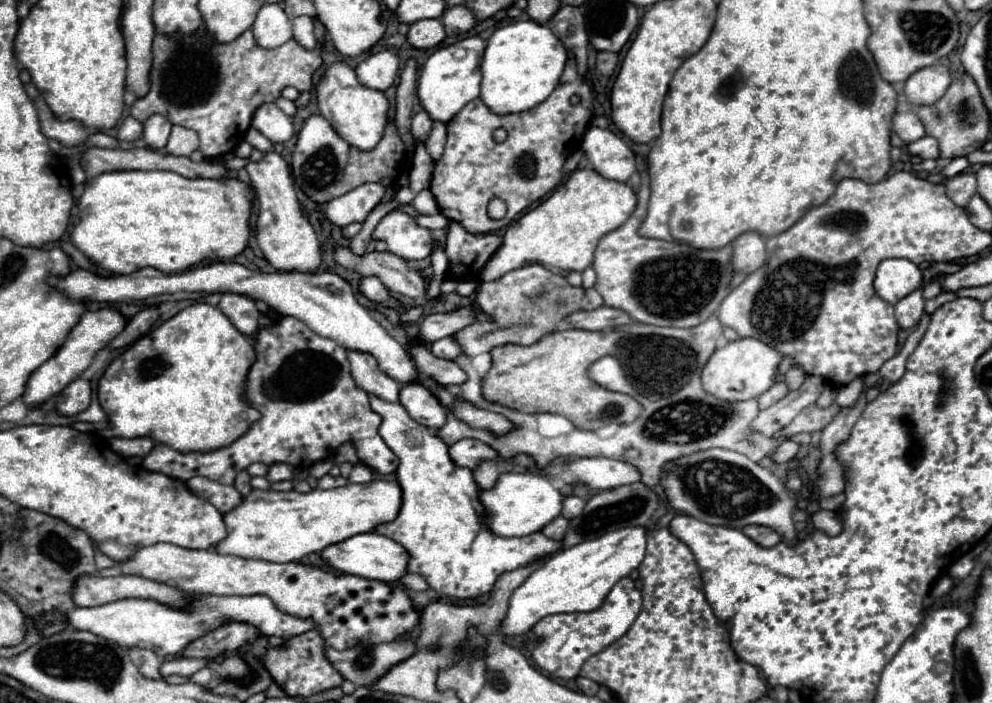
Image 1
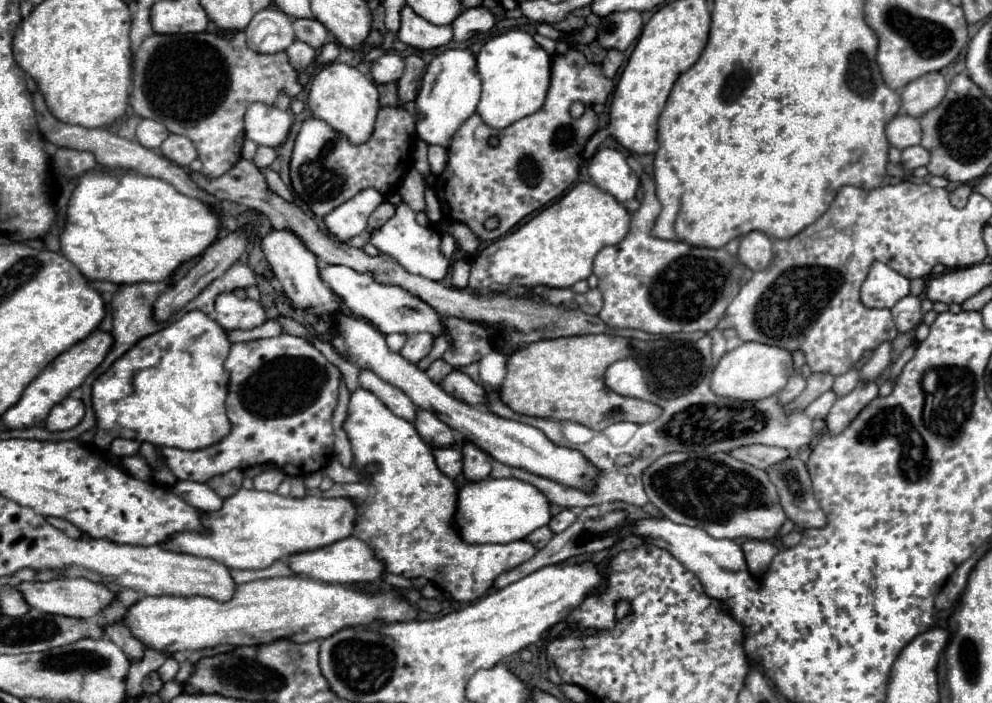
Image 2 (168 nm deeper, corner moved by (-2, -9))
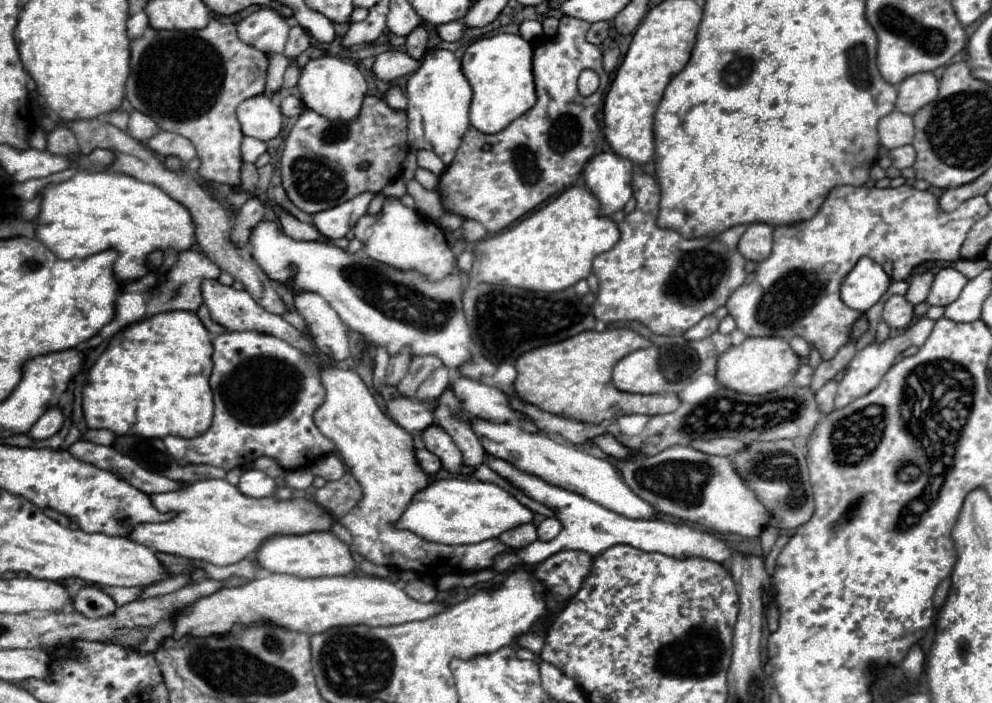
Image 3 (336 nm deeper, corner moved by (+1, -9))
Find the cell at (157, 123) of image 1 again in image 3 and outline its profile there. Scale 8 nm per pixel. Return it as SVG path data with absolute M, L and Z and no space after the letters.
M133 110L129 114L129 130L127 132L139 142L147 142L147 138L151 138L151 136L155 136L159 132L159 126L147 114Z

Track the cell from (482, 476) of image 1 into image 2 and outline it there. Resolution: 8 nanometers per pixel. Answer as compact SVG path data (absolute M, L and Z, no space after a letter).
M466 442L466 446L462 448L462 454L464 454L464 476L470 482L478 482L490 476L492 468L490 468L490 456L486 452Z

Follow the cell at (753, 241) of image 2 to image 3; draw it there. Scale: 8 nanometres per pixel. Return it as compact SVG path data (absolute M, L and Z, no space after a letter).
M763 222L749 224L749 228L739 240L739 252L753 262L761 262L763 258L767 258L771 254L771 246L773 246L773 226Z

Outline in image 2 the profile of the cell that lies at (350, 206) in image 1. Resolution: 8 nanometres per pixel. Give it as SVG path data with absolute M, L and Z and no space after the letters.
M366 188L358 192L354 198L332 210L324 224L326 228L338 236L340 240L348 240L352 236L358 236L366 230L368 216L384 202L384 196L376 188Z

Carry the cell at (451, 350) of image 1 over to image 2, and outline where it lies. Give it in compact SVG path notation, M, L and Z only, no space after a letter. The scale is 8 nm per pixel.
M438 358L436 362L432 362L432 366L426 370L426 374L434 380L434 382L440 382L446 374L450 374L454 368L446 362L446 360L442 360L442 358Z

